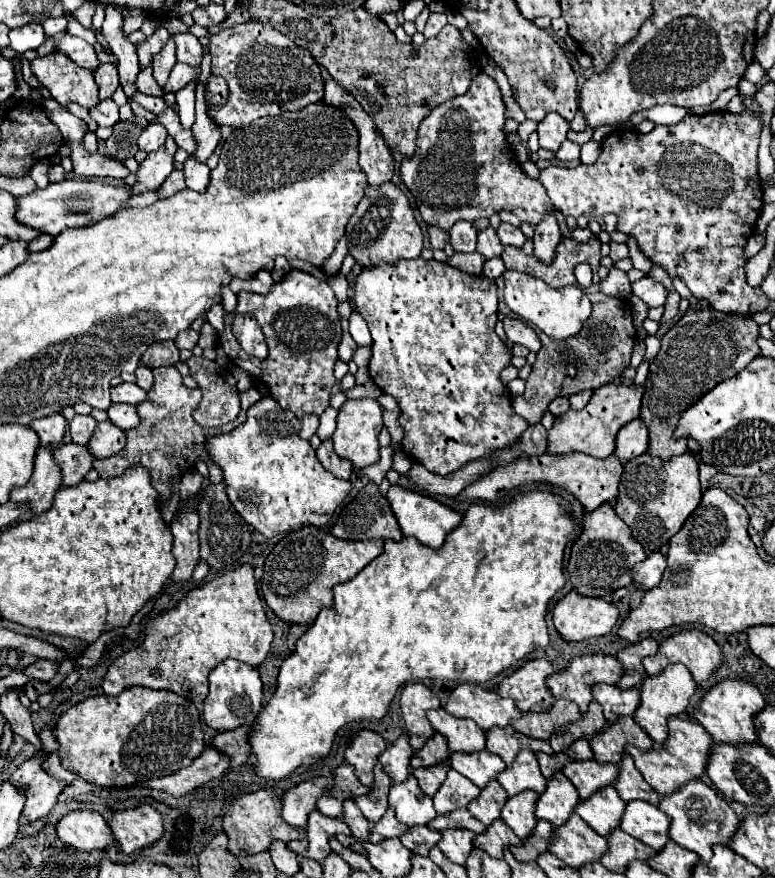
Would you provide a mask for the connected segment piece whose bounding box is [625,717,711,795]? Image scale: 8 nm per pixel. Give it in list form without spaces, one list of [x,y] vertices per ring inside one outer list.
[[[669,717],[667,719],[669,737],[663,745],[655,745],[651,751],[639,751],[633,745],[627,745],[625,751],[633,757],[635,767],[641,771],[643,779],[661,795],[669,795],[679,789],[681,783],[687,783],[689,779],[701,777],[707,765],[707,753],[711,747],[711,735],[697,723],[681,717]]]

